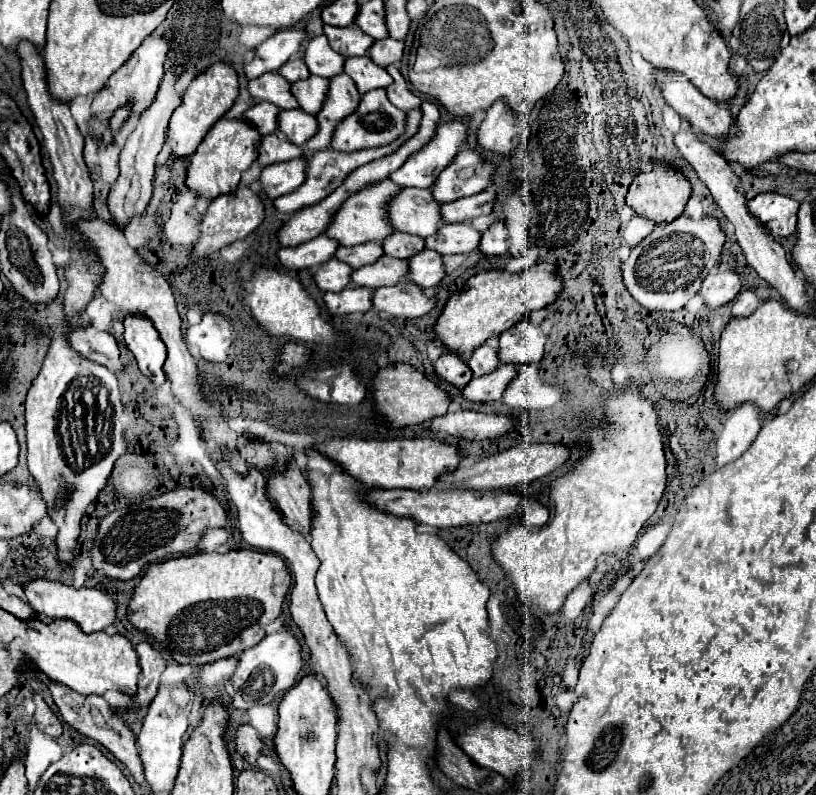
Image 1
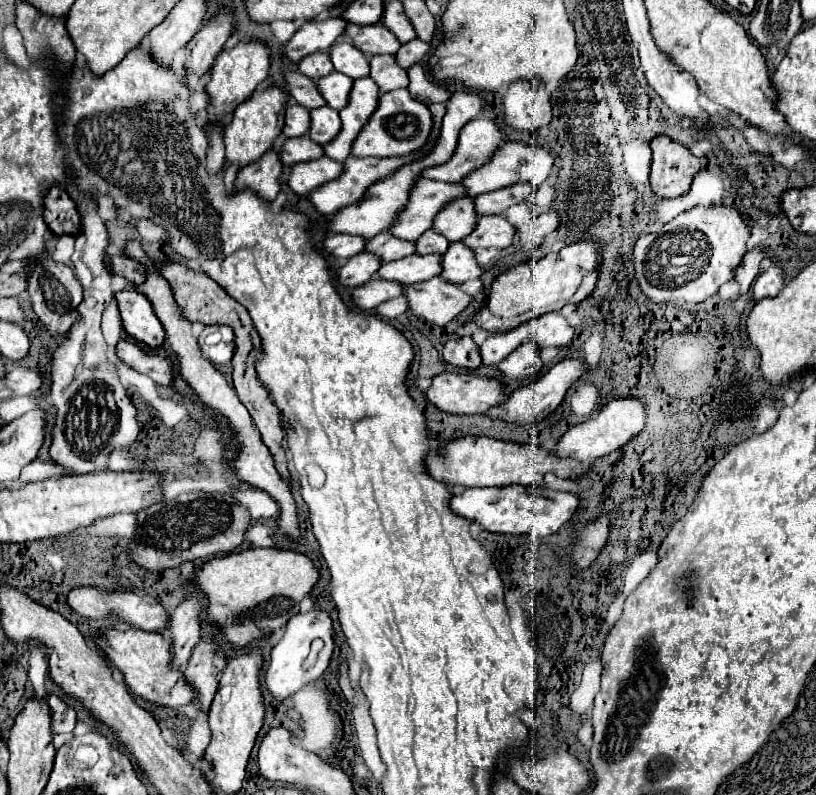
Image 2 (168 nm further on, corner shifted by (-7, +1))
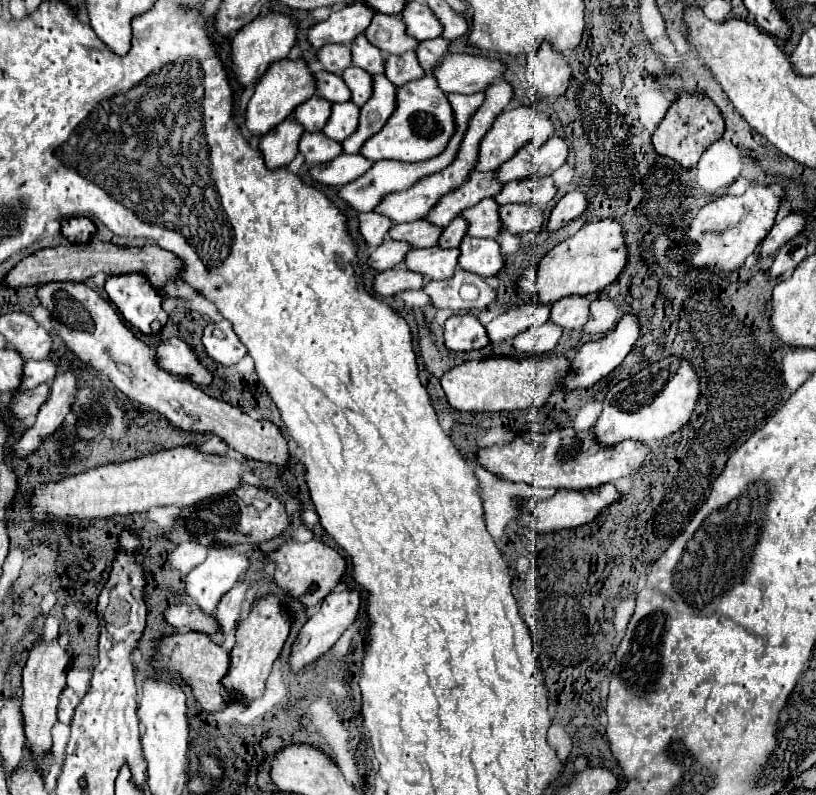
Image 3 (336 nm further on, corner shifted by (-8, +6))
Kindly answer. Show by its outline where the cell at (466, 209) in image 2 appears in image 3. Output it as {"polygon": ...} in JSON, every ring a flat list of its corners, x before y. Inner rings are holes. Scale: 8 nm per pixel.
{"polygon":[[484,198,472,206,472,210,464,210,460,218,468,218,468,236,476,238,494,238,500,234,500,218,498,218,498,204,494,198]]}

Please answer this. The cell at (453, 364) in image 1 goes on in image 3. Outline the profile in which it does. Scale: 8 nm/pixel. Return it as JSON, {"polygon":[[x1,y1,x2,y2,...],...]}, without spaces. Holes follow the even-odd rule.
{"polygon":[[472,314,450,316,444,324,444,340,452,352,470,352,488,346,486,328]]}

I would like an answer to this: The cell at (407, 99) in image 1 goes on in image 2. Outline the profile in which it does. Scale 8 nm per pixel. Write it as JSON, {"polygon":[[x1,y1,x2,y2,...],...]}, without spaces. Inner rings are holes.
{"polygon":[[415,65,409,71,409,91,411,97,423,101,423,103,447,103,451,97,451,91,445,85,439,85,431,81,423,69,423,65]]}

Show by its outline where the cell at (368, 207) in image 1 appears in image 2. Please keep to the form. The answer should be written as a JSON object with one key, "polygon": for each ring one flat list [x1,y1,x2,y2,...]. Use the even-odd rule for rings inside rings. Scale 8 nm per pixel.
{"polygon":[[419,179,411,189,411,199,407,203,407,211,399,215,399,223,391,227,393,235,401,235,401,239,415,241,423,231,431,229,435,215,445,209,451,201,467,197,467,189,461,183,443,183,433,179]]}

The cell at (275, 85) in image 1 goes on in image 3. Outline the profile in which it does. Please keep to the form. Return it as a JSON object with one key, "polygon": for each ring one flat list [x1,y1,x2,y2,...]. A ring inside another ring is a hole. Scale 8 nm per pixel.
{"polygon":[[318,72,314,74,316,80,316,96,328,100,328,102,343,103,350,100,350,90,342,82,340,76,332,72]]}

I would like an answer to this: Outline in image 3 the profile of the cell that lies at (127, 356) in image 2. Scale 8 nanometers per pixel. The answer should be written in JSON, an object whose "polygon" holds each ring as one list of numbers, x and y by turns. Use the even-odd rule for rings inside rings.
{"polygon":[[180,338,162,340,156,348,156,364,168,374,190,380,192,384,212,384,212,374,198,362,192,348]]}

